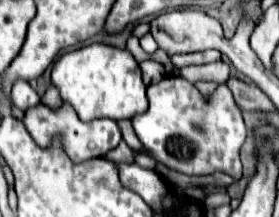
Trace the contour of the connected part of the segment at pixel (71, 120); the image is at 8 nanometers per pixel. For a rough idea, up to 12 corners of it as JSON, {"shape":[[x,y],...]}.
{"shape":[[62,102],[38,104],[24,126],[42,148],[60,140],[80,164],[106,156],[120,140],[110,118],[82,122]]}

